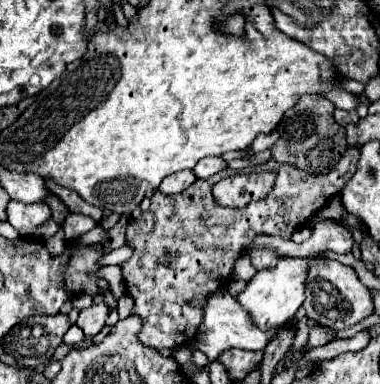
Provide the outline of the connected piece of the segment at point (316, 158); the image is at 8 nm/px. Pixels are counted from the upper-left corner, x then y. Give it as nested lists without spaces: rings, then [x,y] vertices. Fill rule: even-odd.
[[[304,94],[300,96],[298,104],[288,110],[278,126],[280,140],[270,148],[272,158],[280,164],[292,164],[296,168],[302,168],[304,172],[312,176],[328,174],[344,156],[346,144],[346,132],[340,124],[336,124],[334,116],[334,104],[328,102],[320,94]]]

